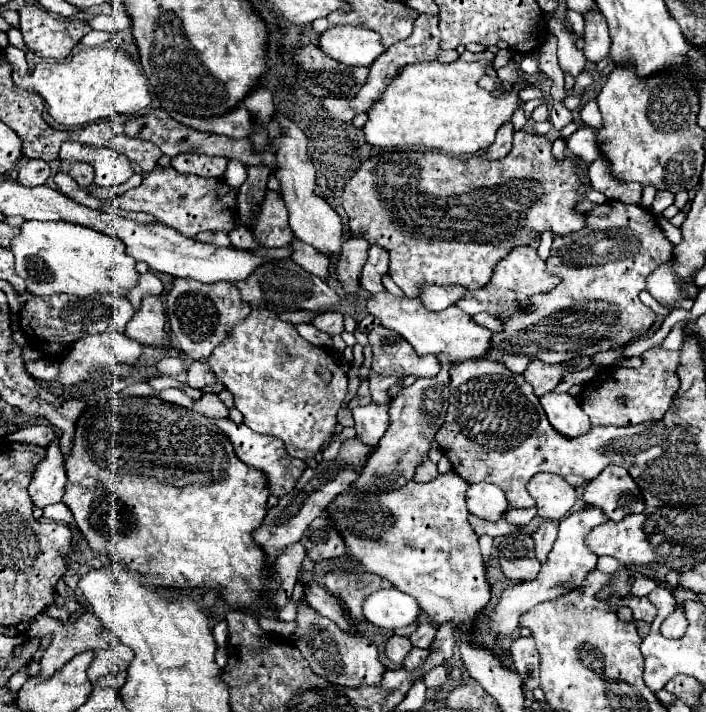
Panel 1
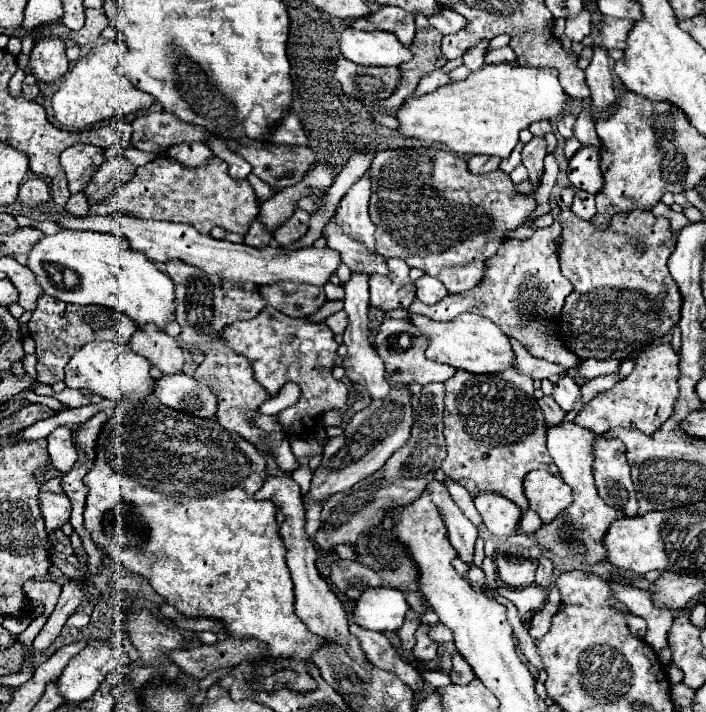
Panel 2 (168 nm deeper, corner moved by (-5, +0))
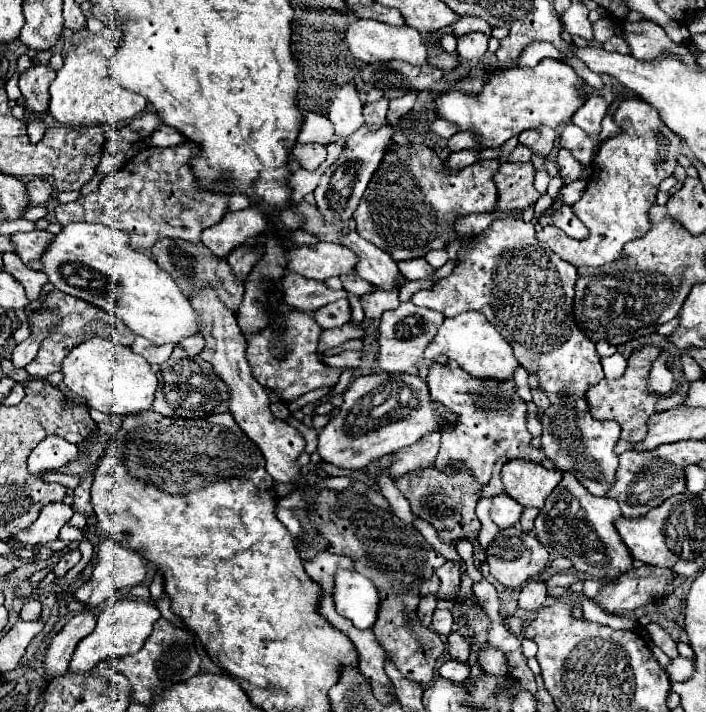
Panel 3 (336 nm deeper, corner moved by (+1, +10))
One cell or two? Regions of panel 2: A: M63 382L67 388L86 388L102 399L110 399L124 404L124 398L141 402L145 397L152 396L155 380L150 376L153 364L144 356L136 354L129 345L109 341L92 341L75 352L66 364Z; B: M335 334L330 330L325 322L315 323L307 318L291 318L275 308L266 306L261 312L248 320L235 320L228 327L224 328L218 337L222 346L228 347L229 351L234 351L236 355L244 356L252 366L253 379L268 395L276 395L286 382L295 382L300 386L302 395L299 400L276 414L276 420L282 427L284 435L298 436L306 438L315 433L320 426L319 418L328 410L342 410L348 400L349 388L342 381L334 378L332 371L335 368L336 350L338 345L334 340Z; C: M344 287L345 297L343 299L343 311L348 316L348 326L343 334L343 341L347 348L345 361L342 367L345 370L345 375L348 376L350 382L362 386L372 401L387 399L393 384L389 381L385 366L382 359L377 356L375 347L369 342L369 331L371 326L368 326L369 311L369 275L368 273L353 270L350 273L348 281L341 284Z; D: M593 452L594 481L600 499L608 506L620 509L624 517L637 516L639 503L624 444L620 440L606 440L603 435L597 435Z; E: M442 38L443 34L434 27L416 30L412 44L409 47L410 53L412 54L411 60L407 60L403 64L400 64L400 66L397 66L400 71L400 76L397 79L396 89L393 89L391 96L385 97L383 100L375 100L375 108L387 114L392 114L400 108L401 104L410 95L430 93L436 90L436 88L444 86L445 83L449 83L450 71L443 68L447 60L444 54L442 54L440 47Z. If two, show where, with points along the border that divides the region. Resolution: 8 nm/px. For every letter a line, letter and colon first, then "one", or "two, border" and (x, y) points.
A: one
B: one
C: one
D: one
E: two, border (442, 67), (438, 67), (431, 74), (426, 74), (417, 83), (414, 90), (415, 93)

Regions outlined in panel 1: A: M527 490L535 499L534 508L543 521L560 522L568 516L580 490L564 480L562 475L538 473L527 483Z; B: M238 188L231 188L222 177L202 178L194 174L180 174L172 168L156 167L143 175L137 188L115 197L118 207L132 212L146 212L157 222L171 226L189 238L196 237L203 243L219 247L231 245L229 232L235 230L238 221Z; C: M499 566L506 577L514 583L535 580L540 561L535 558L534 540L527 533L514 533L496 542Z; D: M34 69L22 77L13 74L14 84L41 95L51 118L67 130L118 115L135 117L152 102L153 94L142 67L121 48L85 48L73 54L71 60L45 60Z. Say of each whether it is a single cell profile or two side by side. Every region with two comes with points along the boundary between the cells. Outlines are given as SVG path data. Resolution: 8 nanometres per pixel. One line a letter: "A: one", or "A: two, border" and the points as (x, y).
A: one
B: two, border (228, 232), (204, 230), (200, 231), (196, 236)
C: one
D: one

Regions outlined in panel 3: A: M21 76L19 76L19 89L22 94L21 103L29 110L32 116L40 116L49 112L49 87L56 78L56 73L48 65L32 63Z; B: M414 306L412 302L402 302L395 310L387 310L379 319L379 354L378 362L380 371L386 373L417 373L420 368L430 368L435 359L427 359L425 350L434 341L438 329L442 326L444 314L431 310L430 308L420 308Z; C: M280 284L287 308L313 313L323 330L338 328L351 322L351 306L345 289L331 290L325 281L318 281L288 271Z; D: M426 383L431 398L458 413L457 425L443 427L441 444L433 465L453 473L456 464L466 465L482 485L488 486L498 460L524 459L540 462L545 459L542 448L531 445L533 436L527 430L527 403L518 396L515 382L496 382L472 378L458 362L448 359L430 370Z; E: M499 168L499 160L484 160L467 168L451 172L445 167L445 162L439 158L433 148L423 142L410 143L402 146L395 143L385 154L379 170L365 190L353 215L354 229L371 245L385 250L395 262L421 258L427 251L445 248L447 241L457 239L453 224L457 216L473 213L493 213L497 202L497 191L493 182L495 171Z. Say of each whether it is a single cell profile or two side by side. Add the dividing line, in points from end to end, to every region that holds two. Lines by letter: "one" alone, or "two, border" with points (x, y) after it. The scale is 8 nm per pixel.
A: one
B: one
C: two, border (346, 298), (330, 302), (312, 312)
D: one
E: one

